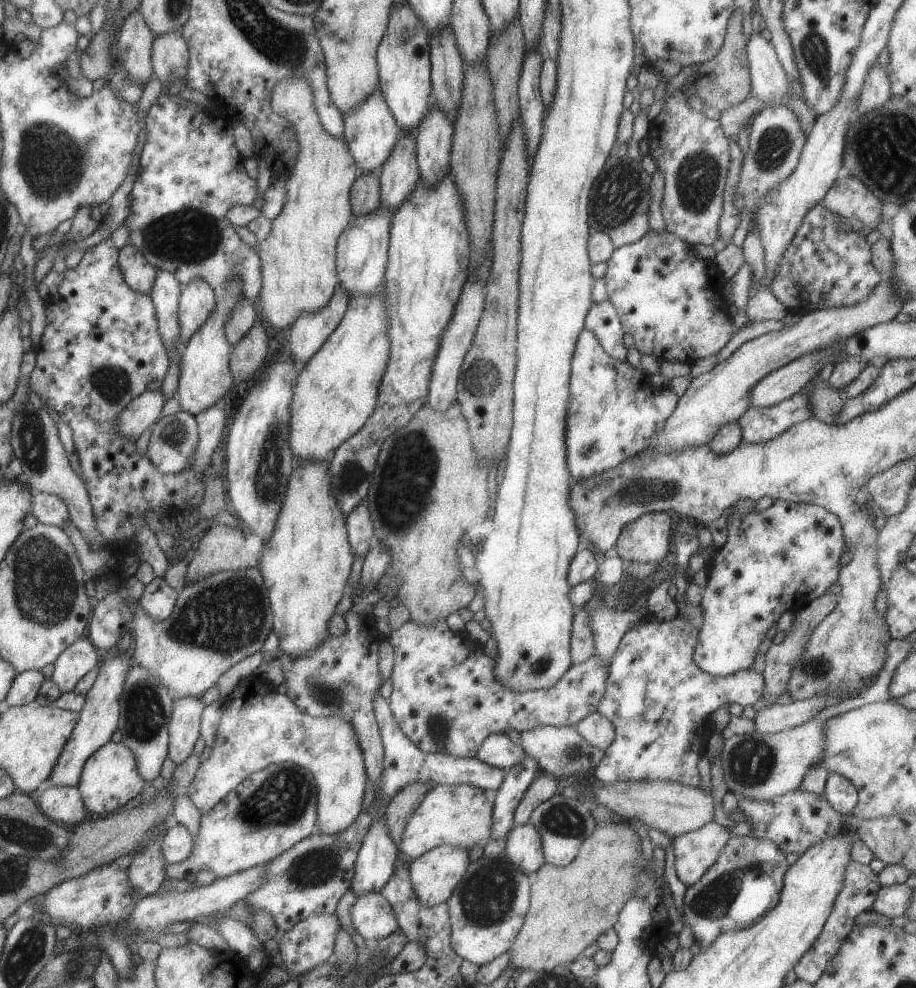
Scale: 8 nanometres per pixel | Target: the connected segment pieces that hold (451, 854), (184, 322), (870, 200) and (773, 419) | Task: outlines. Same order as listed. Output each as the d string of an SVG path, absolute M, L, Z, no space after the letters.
M451 845L433 847L421 856L414 858L407 870L409 870L409 882L411 882L411 888L413 888L417 902L421 906L428 907L447 902L460 878L465 874L469 863L467 850Z
M195 278L182 286L178 300L177 324L179 324L179 340L183 346L209 318L215 306L214 297L213 289L201 278Z
M853 176L836 178L818 204L823 204L827 210L839 217L855 218L862 226L872 229L877 228L877 224L882 221L883 203Z
M801 390L775 406L750 406L736 422L741 428L741 442L759 444L775 438L791 424L811 418L812 414L807 392Z

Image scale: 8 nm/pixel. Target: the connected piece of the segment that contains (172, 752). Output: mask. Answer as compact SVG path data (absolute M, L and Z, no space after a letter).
M183 696L172 702L172 713L168 722L168 758L179 765L193 750L199 738L200 715L205 708L201 696Z

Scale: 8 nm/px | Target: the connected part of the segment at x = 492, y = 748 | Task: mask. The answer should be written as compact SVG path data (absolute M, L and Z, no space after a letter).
M490 734L476 749L474 757L479 762L504 770L519 764L525 758L522 747L513 744L513 741L505 734Z

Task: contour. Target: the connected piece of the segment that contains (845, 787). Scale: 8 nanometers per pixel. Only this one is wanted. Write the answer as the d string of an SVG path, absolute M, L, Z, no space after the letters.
M827 773L824 794L833 810L842 816L849 815L858 801L856 788L837 773Z

